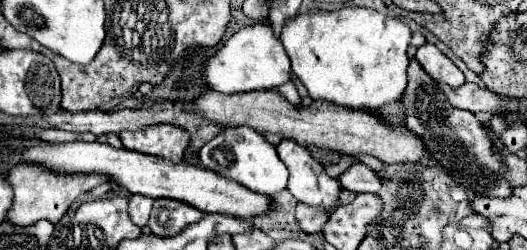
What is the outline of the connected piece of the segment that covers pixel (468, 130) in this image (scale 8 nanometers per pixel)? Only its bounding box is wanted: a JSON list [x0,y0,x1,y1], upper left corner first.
[403,57,511,197]

